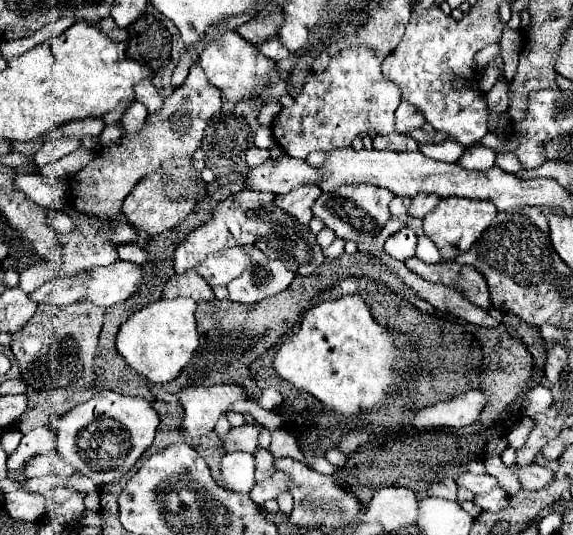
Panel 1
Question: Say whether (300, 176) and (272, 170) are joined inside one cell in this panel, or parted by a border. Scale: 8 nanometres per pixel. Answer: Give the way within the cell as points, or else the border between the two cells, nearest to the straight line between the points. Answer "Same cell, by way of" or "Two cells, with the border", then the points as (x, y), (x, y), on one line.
Same cell, by way of (287, 171)

